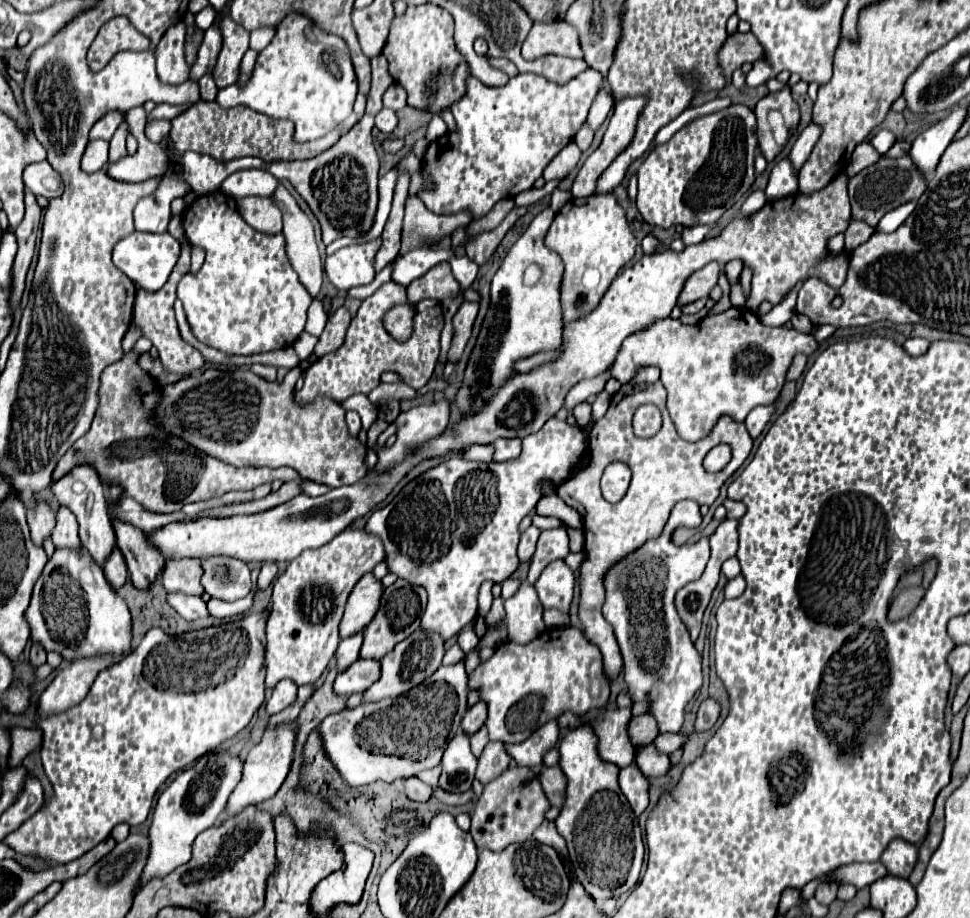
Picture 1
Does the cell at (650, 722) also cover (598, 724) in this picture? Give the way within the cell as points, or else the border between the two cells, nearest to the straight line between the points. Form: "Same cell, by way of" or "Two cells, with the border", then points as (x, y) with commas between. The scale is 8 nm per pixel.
Two cells, with the border (633, 716), (628, 729), (630, 739), (637, 750)

